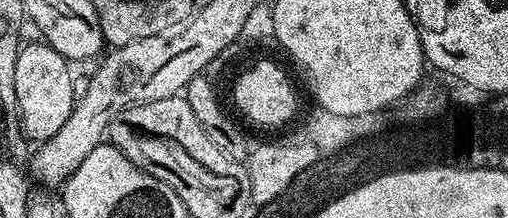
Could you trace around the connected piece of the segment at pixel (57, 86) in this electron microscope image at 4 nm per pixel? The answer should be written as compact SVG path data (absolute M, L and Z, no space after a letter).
M45 42L24 43L19 49L16 62L16 100L19 127L28 141L51 140L65 122L69 122L75 109L75 80L71 76L72 65L57 50Z

